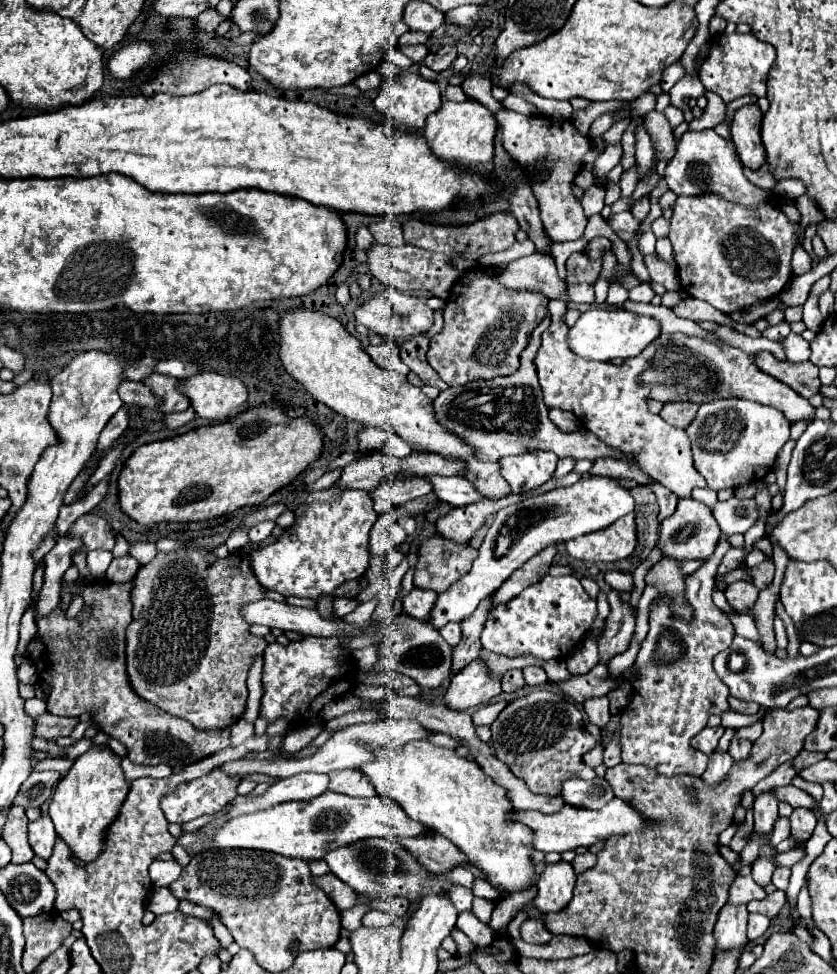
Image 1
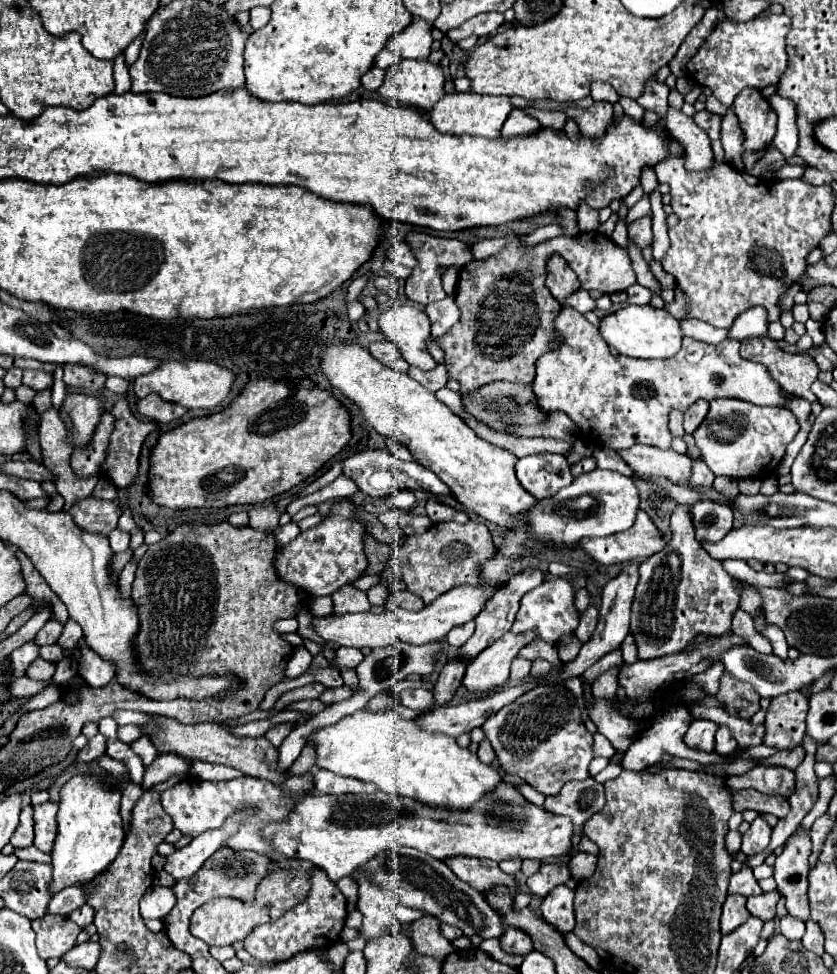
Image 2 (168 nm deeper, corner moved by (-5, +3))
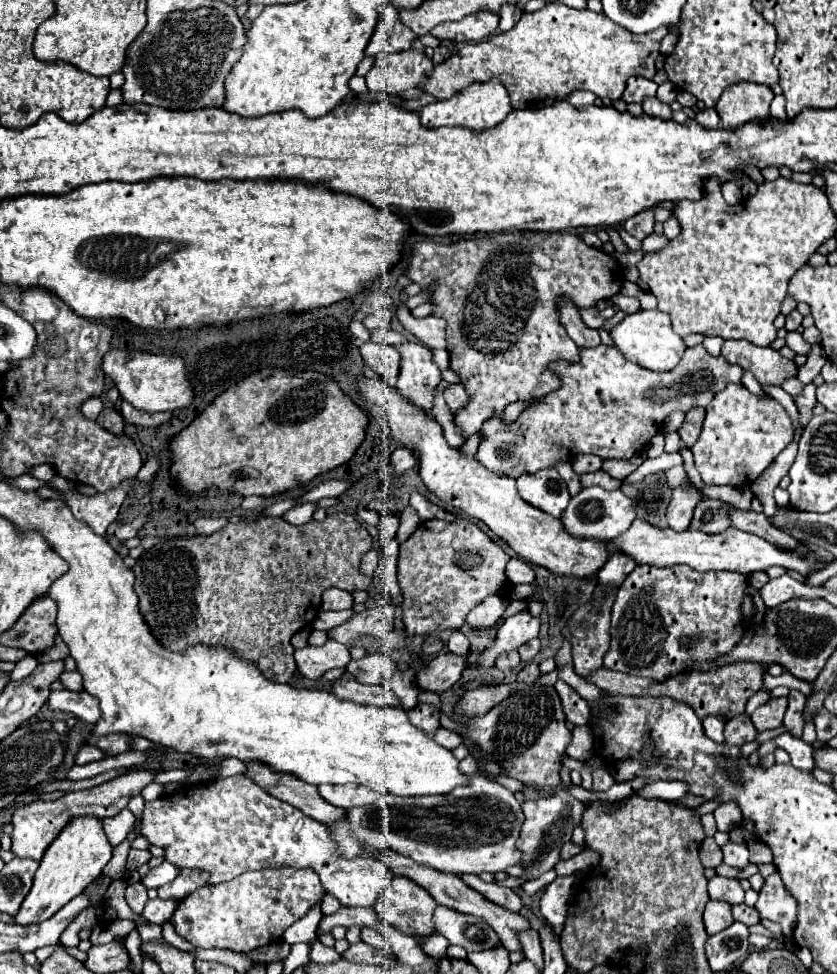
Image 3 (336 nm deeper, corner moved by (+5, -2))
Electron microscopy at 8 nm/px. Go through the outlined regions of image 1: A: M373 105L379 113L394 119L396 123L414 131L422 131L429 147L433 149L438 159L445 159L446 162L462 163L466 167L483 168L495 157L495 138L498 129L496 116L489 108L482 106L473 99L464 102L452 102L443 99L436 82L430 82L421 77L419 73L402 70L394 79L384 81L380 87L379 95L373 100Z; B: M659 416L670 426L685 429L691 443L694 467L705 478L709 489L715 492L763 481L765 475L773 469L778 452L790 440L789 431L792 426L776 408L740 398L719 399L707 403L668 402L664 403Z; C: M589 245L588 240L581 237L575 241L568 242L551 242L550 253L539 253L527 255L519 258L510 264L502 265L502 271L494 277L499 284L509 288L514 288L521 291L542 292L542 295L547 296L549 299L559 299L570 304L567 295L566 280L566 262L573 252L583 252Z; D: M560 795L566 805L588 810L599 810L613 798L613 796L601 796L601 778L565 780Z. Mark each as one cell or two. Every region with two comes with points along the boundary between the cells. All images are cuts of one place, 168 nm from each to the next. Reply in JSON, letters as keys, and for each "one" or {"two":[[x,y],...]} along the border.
{"A":{"two":[[443,99],[438,108],[426,118],[422,130]]},"B":{"two":[[700,403],[698,410],[686,426],[686,429]]},"C":{"two":[[549,254],[555,260],[557,274],[564,281]]},"D":"one"}

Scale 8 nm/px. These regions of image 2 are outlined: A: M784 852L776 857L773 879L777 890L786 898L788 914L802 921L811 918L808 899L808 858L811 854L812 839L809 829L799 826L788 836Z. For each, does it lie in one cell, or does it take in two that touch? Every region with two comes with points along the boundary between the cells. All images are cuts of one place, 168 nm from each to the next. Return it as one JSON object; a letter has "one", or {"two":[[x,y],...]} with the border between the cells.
{"A":"one"}

